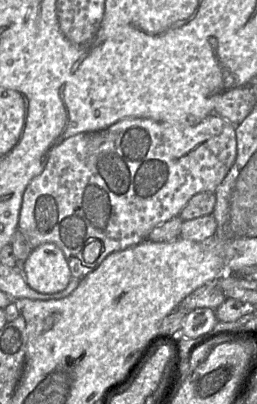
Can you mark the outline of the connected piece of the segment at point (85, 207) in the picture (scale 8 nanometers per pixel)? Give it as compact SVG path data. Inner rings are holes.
M216 113L190 126L128 118L104 130L78 133L50 151L43 172L26 187L18 230L33 249L45 243L57 245L67 259L72 276L82 279L111 253L139 244L155 227L179 216L194 195L214 193L234 164L236 155L236 127ZM93 240L102 242L102 252L95 262L85 263L83 249Z

